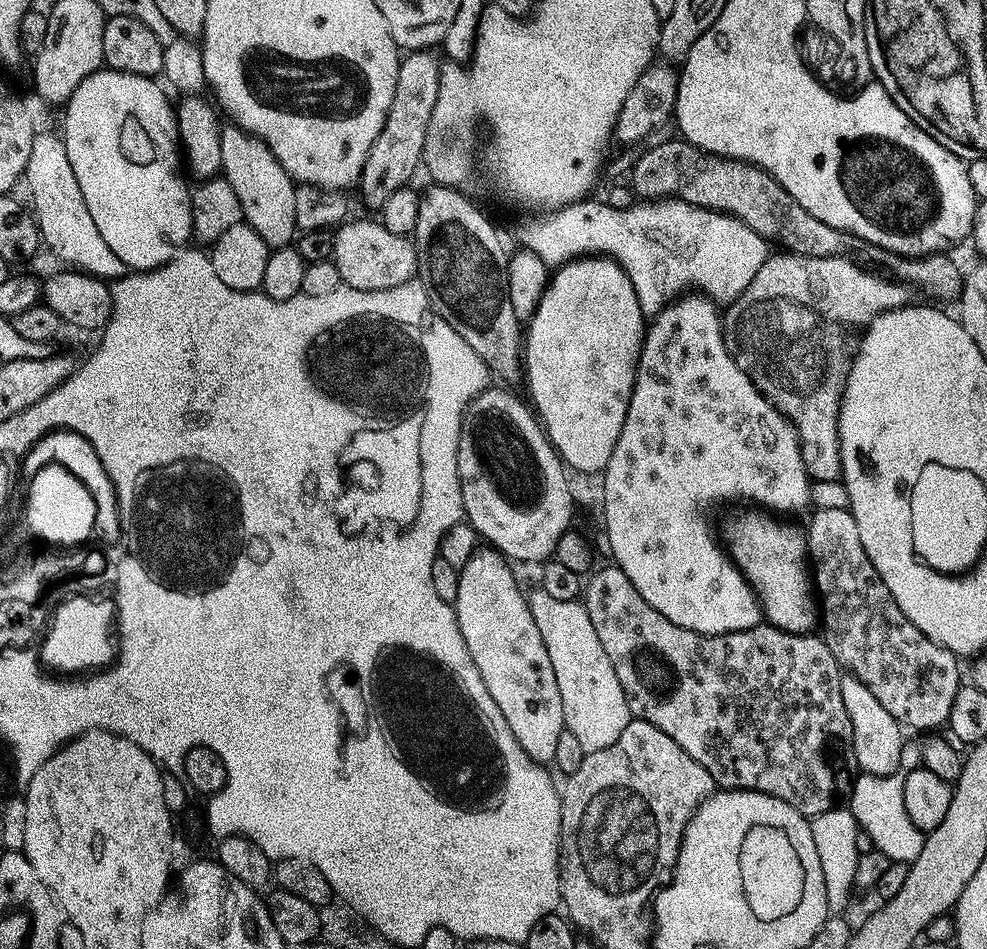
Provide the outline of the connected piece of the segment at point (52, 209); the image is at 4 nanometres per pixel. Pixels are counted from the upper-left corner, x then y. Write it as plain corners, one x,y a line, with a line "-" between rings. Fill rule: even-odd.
35,133
24,180
28,182
32,194
30,202
40,228
41,241
57,259
59,257
68,263
65,265
100,279
123,279
127,275
125,263
103,241
102,234
99,234
98,226
86,207
86,200
78,187
78,180
74,178
74,170
66,157
61,137

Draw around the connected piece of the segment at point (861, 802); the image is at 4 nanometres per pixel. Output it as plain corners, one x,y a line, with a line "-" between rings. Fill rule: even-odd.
912,742
905,743
899,772
892,772
889,776
857,775
850,793
850,807
860,830
870,834
876,850
888,855
893,862
916,860
924,845
925,833
920,832
914,822
910,822
910,814
906,814
906,802
902,802
905,774
921,767
920,754
919,747
915,748

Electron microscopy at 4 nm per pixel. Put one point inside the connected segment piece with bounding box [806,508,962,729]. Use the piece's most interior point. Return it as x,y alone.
913,677

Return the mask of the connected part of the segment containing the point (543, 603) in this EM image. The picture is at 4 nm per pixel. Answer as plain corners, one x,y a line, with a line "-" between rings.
539,586
533,588
533,592
529,591
527,593
528,605
534,614
534,622
538,622
538,634
542,634
542,642
546,646
546,654
550,654
550,666
554,666
554,678
558,678
558,694
562,694
562,714
564,715
565,729
570,734
574,734
574,738
578,738
578,743
582,745
582,750
585,754
594,750
602,750
606,746
610,746
610,742
618,742
622,730
626,730
630,719
626,694
622,690
622,682
618,682
618,674
614,674
614,666
610,663
606,650
602,650
602,642
598,642
598,633
594,630
594,622
590,622
590,614
584,609
583,603
580,600
558,602
558,598
550,598
550,594
546,594
543,588

